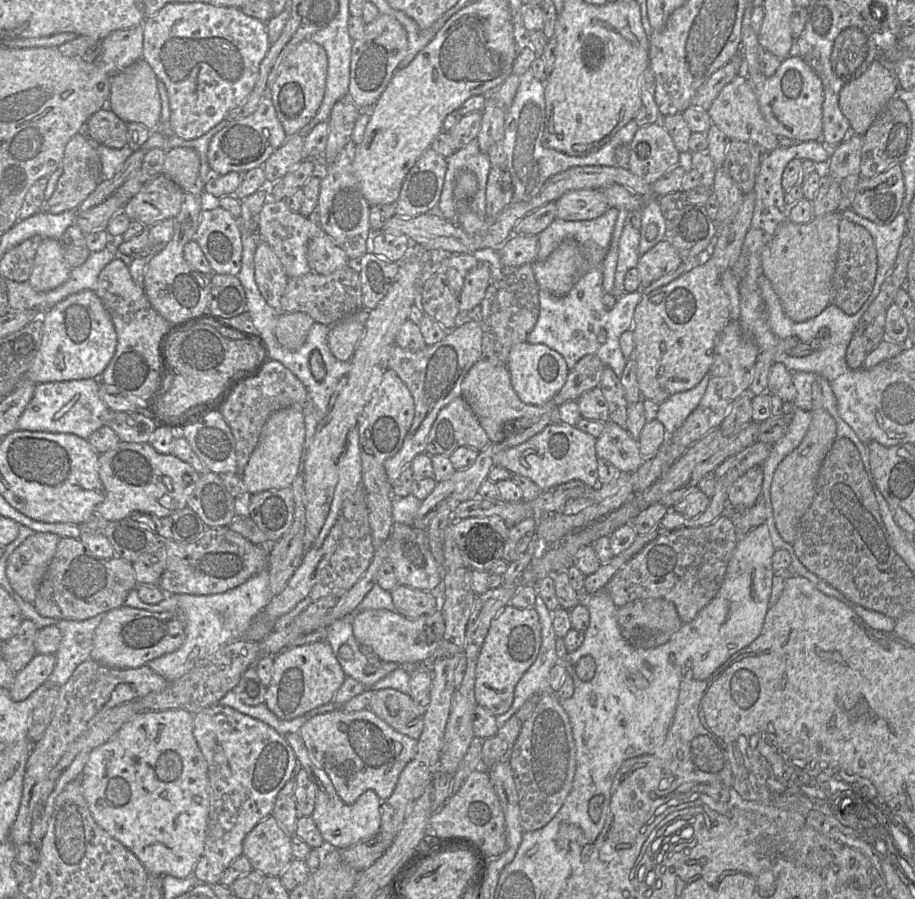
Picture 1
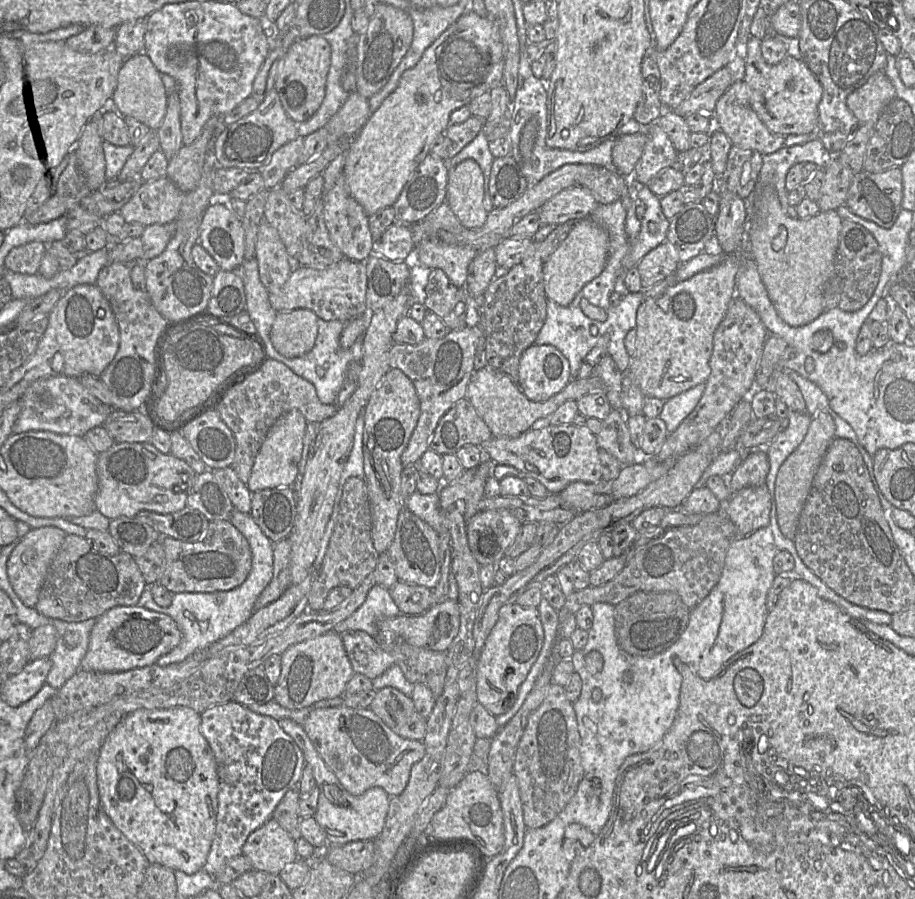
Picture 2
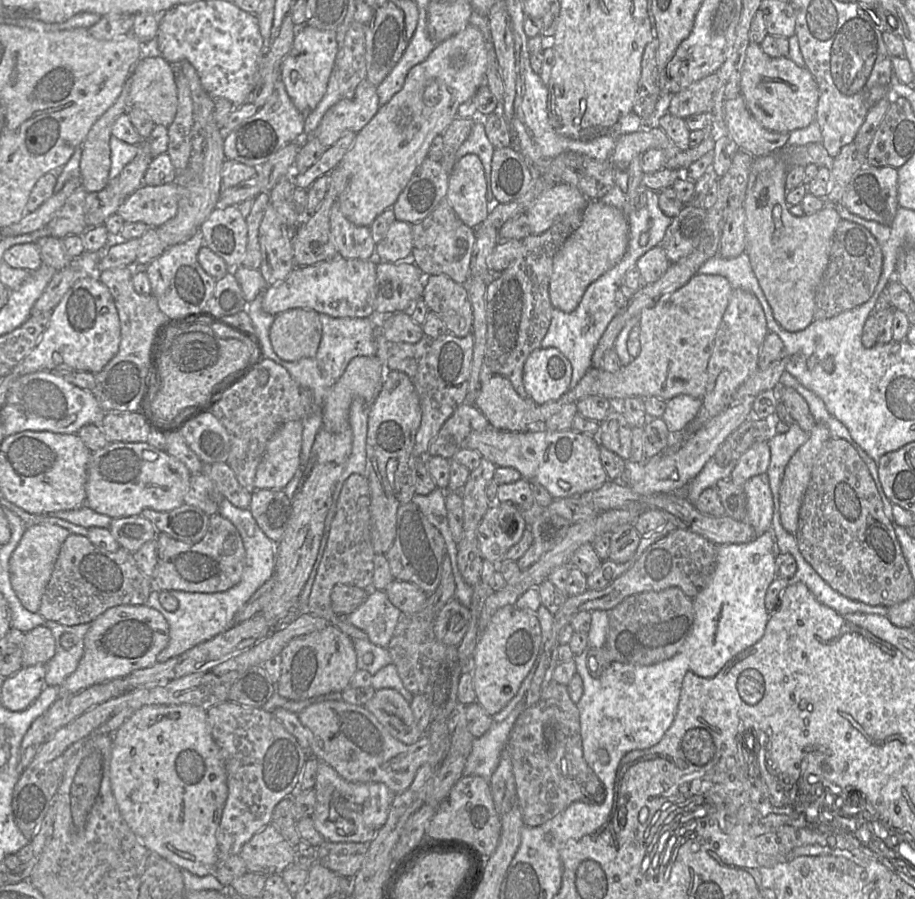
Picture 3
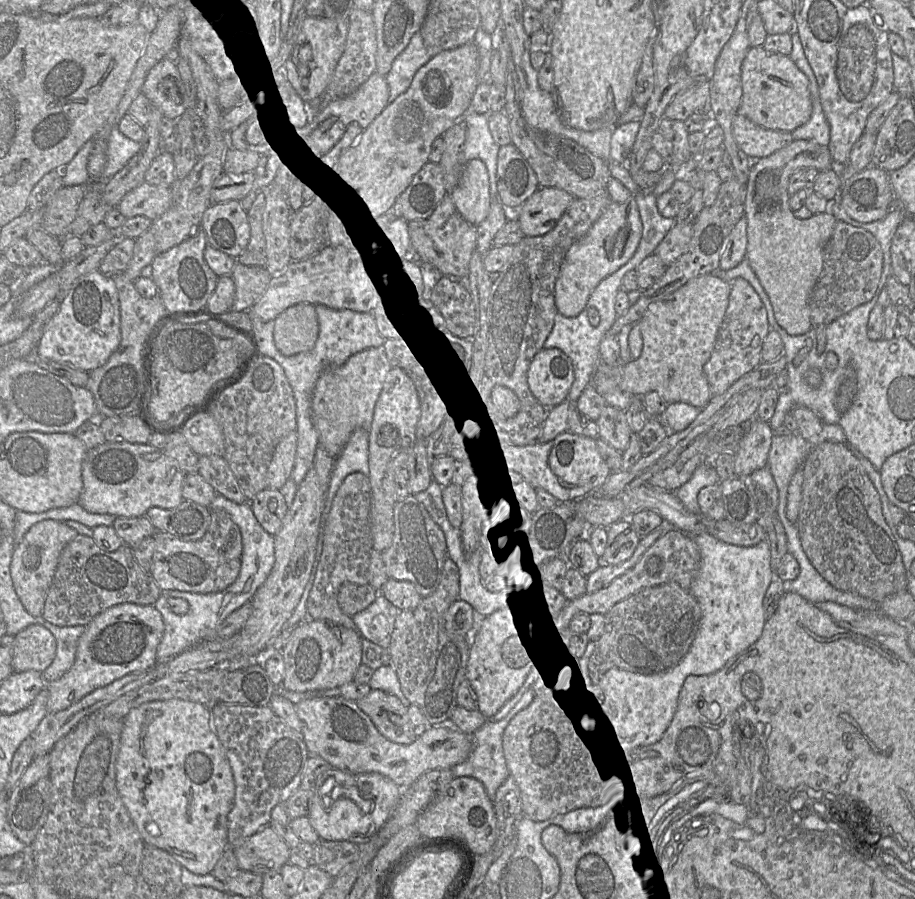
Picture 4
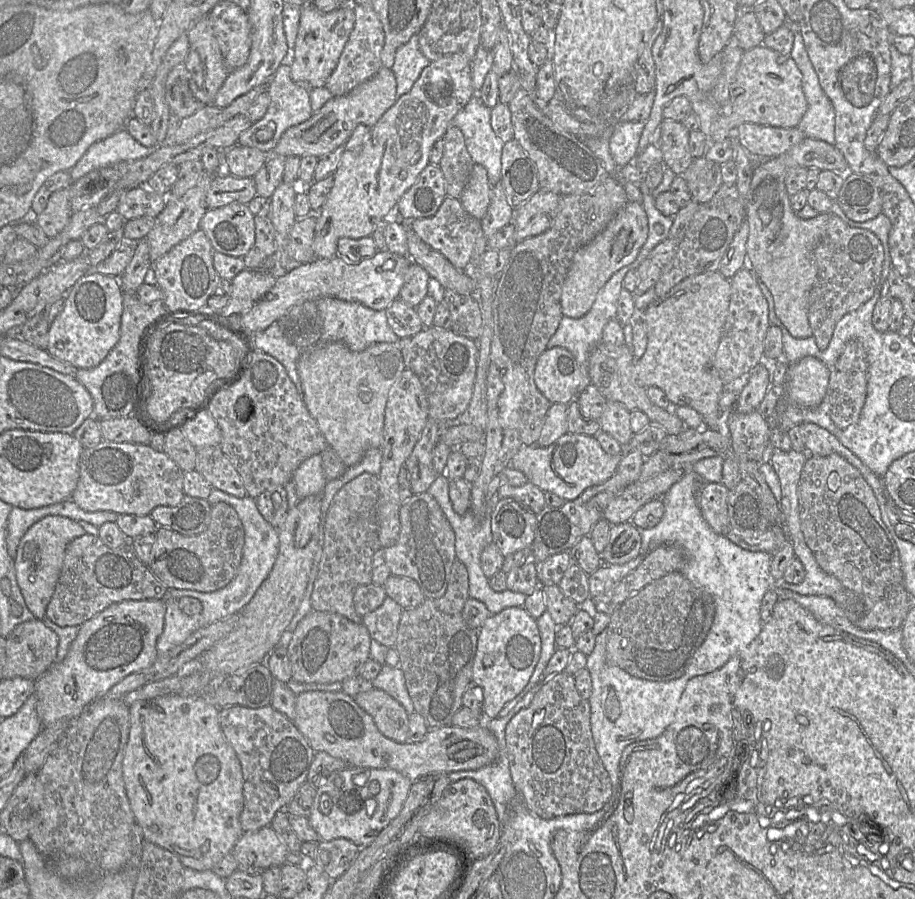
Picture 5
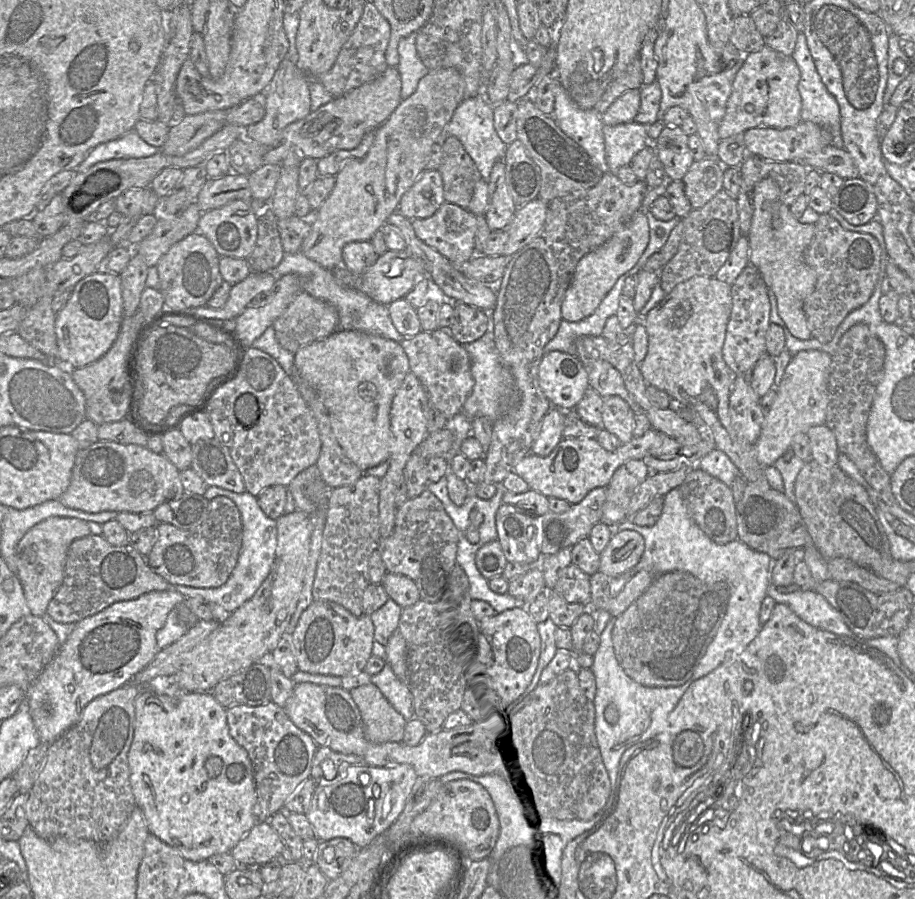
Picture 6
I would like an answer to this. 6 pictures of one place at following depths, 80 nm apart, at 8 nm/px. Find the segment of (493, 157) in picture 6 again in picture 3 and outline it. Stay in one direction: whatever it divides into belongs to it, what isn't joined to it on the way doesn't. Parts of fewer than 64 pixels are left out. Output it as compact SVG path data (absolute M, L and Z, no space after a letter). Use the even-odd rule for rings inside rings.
M477 118L475 119L470 135L456 153L457 161L468 154L475 154L479 157L485 171L487 182L487 201L492 206L496 203L491 187L492 157L494 151L495 148L486 135L483 119Z

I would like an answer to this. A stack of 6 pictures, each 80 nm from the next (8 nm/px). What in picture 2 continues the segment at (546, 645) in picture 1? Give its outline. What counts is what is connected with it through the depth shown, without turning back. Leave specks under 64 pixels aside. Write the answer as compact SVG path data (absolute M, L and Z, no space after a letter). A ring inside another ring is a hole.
M542 598L538 606L540 619L544 630L544 641L539 656L531 667L526 679L520 685L513 706L504 714L496 716L499 727L504 726L520 709L526 697L532 690L537 678L553 653L553 644L558 639L559 614L546 599Z

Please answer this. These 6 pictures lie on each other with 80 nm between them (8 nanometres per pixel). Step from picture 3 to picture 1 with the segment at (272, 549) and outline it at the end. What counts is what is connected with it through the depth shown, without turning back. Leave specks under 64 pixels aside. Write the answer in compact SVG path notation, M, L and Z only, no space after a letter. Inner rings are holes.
M266 568L242 585L225 593L211 595L165 594L163 600L158 604L142 602L136 588L132 590L123 606L150 612L174 612L179 614L185 627L185 641L179 649L150 660L146 665L169 683L173 683L223 646L245 640L244 636L255 617L274 597L270 591L269 581L269 569Z

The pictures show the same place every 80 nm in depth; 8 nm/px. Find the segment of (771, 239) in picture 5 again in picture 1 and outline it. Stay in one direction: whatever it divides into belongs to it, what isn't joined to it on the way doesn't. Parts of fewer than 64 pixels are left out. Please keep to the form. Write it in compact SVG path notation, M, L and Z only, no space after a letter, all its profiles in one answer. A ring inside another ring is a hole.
M836 211L803 224L786 220L762 250L763 274L778 295L784 313L794 322L818 316L831 303L841 219L841 213Z

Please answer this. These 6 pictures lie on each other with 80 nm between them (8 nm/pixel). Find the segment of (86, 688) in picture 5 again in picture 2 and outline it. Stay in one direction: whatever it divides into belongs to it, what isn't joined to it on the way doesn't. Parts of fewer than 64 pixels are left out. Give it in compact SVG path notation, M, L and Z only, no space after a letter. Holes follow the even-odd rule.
M138 605L115 606L97 618L90 632L88 650L80 669L94 672L125 672L150 666L173 650L180 641L180 630L170 616Z

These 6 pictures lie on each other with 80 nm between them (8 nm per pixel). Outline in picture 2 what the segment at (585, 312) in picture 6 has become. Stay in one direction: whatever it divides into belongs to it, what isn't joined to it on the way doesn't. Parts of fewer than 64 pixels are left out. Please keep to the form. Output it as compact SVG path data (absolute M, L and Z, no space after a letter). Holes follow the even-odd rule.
M589 217L575 222L567 237L543 266L543 280L547 299L560 306L570 305L578 292L604 270L608 250L609 236L602 226Z

